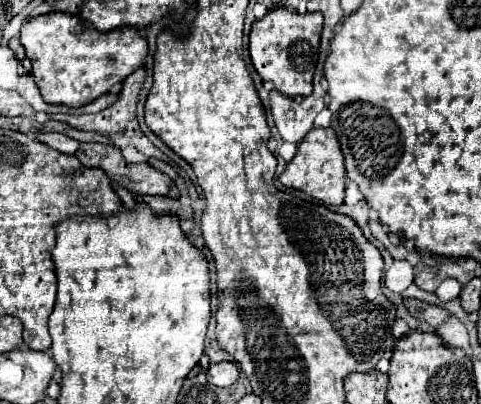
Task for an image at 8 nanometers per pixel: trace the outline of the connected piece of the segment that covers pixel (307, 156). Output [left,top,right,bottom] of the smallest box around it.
[278,128,346,206]

